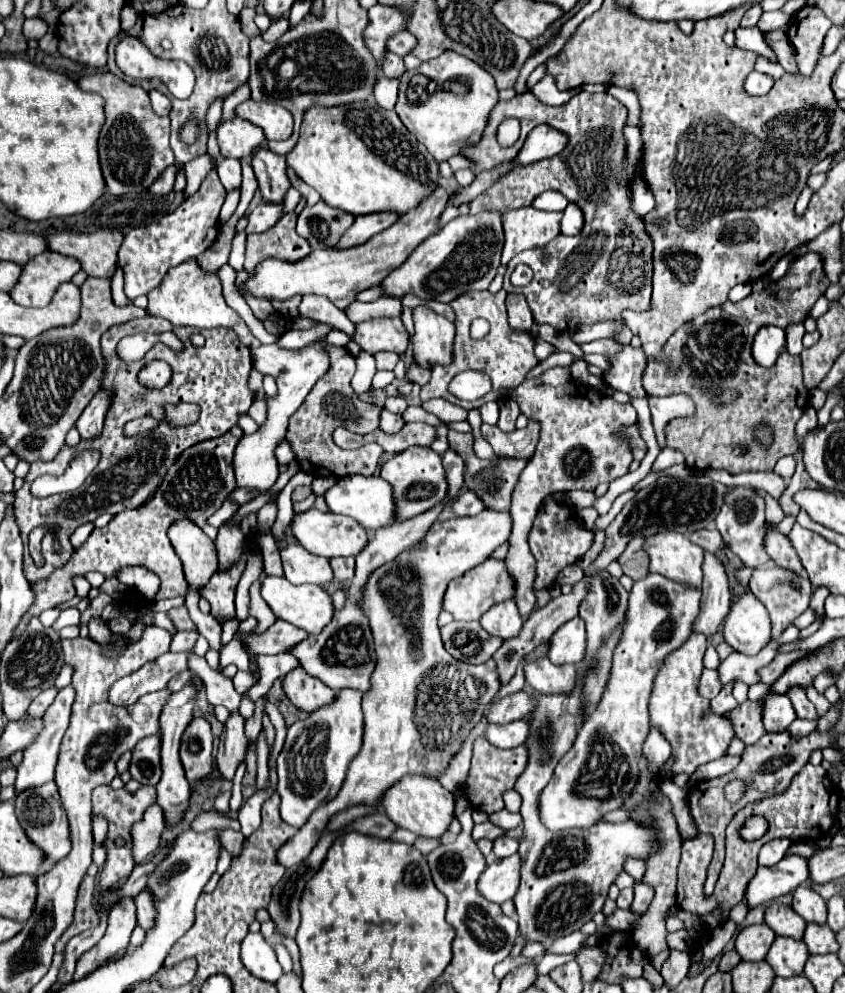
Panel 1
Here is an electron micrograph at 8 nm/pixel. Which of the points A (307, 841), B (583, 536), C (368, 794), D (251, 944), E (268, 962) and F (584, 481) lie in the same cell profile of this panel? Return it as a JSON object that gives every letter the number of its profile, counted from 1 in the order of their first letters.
{"A":1,"B":2,"C":1,"D":3,"E":3,"F":4}

